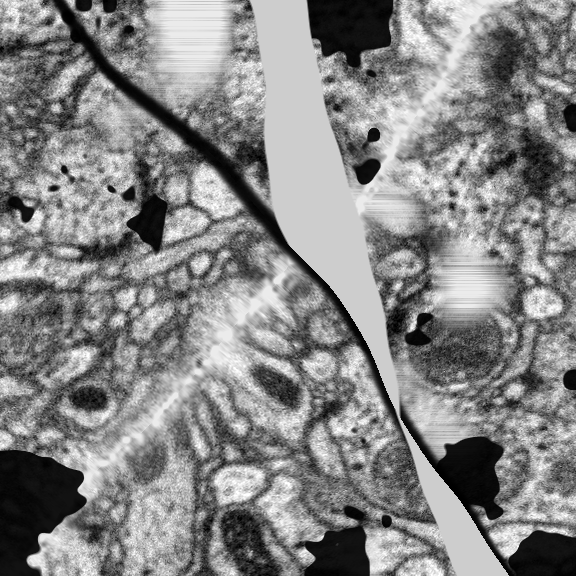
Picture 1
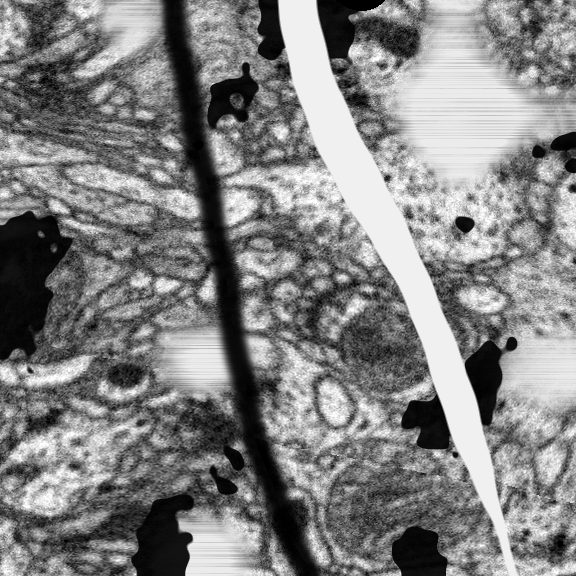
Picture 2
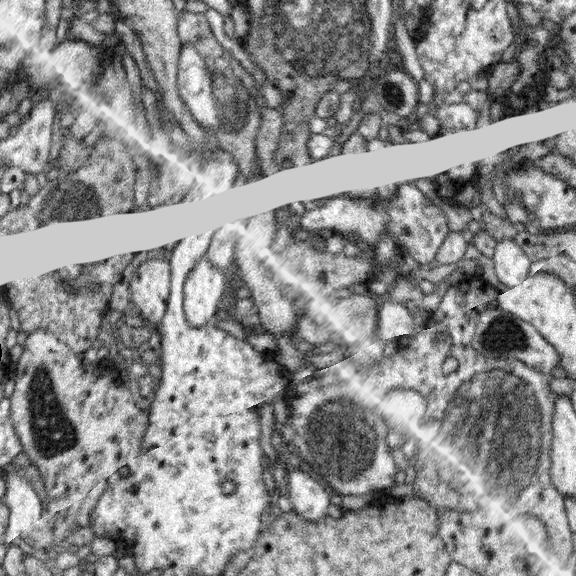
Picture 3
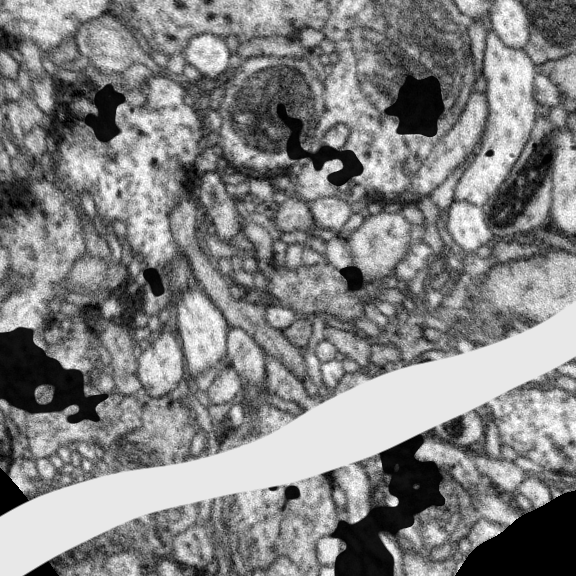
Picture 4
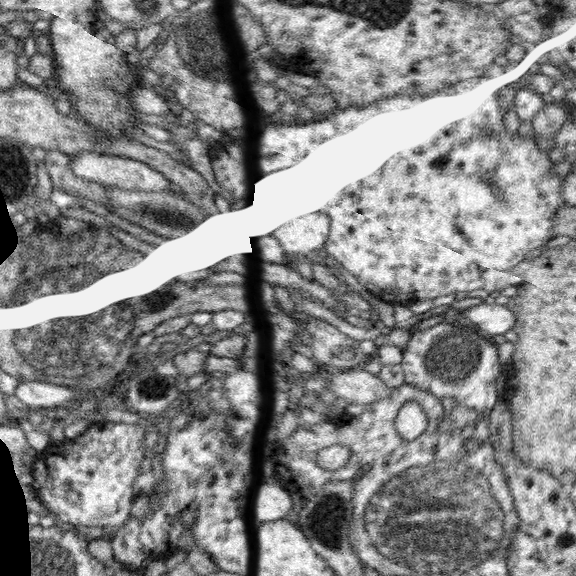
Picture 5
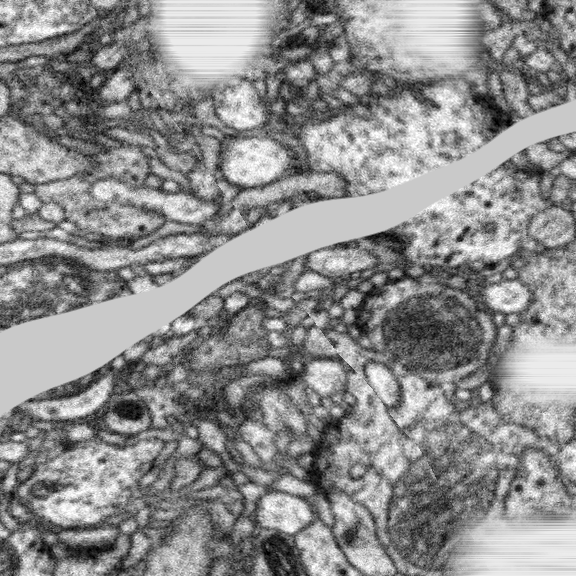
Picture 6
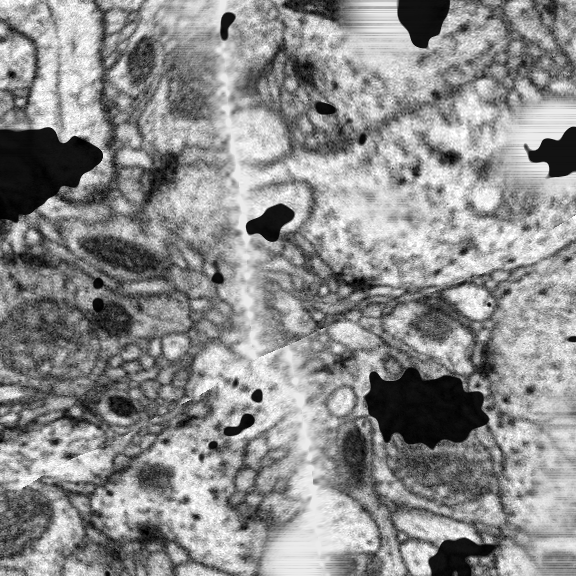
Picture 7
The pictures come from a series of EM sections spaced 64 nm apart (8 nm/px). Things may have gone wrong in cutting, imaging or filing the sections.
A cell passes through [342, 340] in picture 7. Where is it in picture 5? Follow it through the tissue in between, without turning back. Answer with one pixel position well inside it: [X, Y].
[358, 387]

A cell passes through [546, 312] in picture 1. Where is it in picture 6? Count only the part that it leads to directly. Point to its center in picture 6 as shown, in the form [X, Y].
[511, 297]

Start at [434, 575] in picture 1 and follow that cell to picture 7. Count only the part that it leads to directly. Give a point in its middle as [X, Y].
[421, 560]

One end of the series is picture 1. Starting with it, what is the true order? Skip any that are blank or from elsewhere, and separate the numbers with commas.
1, 4, 6, 2, 3, 5, 7

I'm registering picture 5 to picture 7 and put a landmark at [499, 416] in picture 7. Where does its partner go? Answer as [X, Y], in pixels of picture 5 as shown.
[517, 466]

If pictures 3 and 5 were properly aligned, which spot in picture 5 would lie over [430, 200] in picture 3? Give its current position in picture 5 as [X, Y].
[246, 414]

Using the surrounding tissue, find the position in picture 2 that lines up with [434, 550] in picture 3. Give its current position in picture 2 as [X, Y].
[529, 426]

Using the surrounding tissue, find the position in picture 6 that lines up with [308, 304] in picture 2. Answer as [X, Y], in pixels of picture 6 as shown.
[358, 299]

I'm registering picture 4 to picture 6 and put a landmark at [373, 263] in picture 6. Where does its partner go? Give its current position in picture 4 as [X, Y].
[217, 184]

